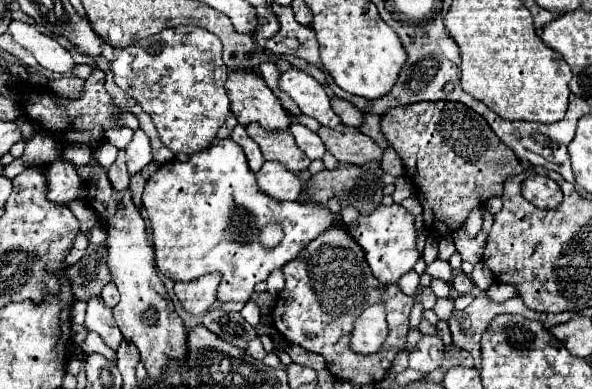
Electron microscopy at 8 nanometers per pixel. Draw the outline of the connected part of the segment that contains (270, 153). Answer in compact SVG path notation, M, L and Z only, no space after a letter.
M249 124L247 134L259 144L265 160L281 162L293 174L299 174L301 170L307 170L311 160L299 150L299 146L295 144L295 138L291 136L289 130L267 132L259 124Z

